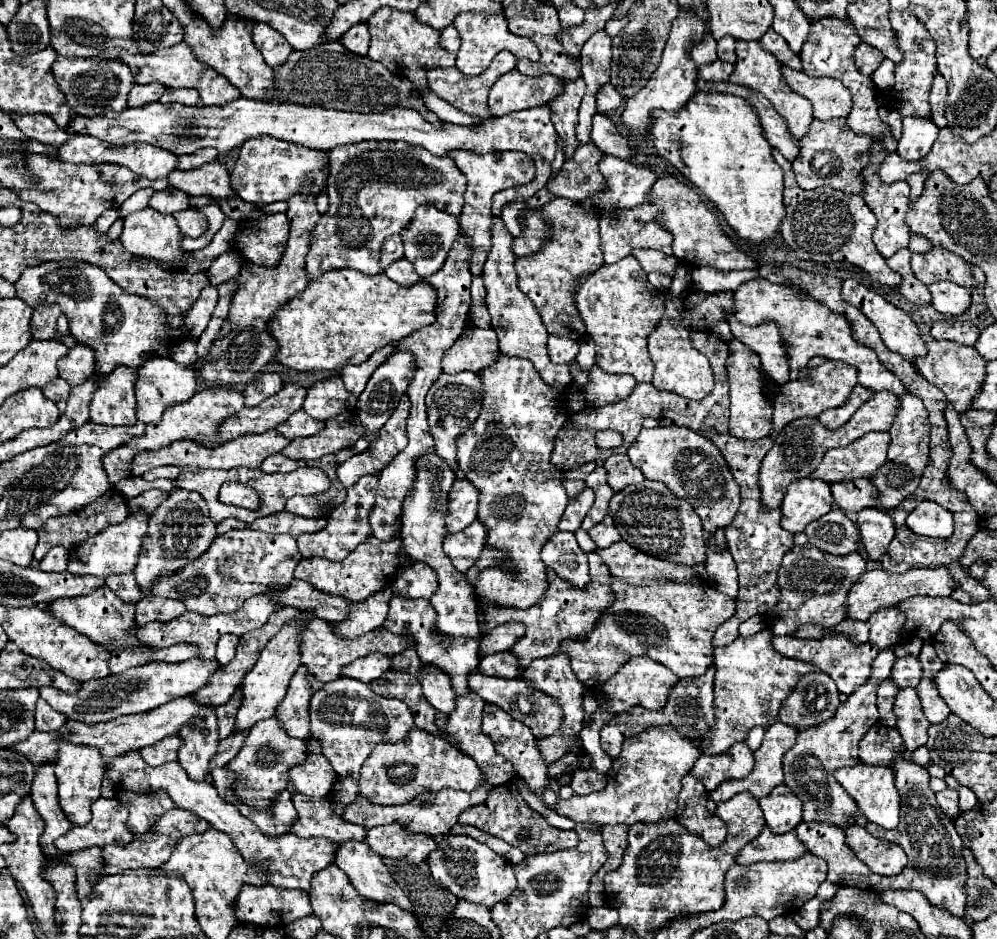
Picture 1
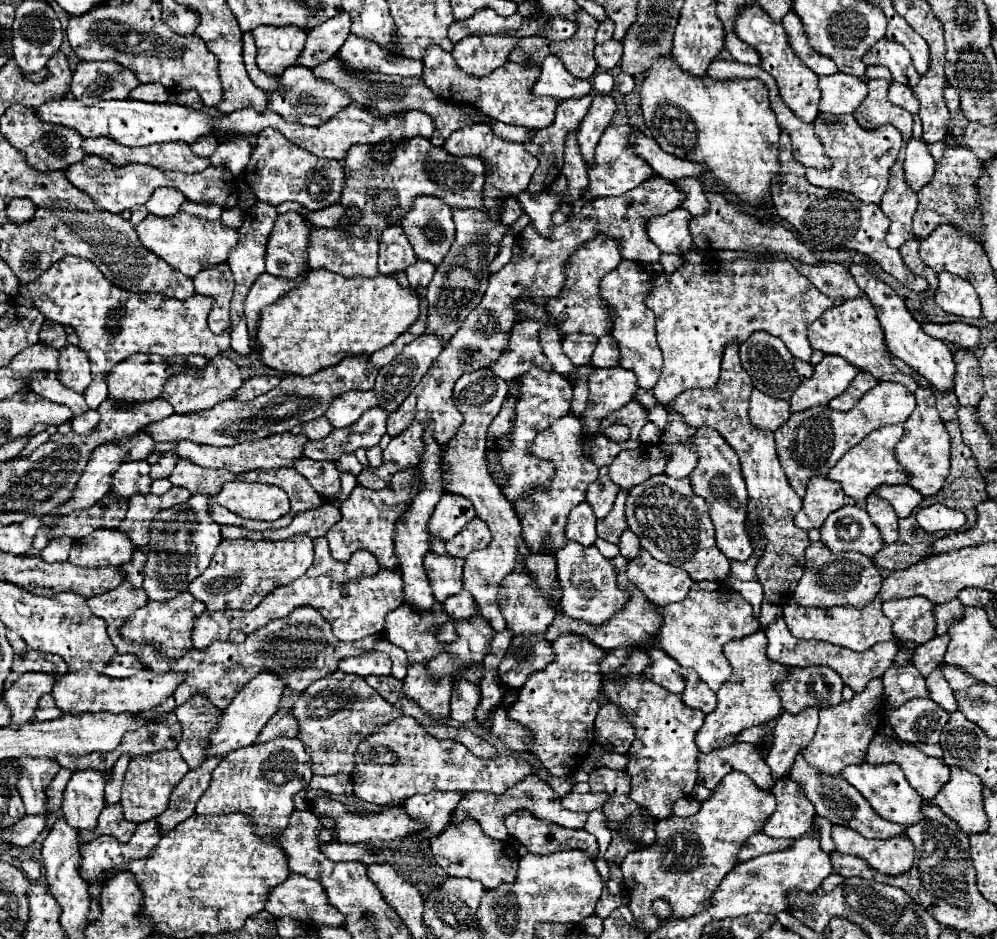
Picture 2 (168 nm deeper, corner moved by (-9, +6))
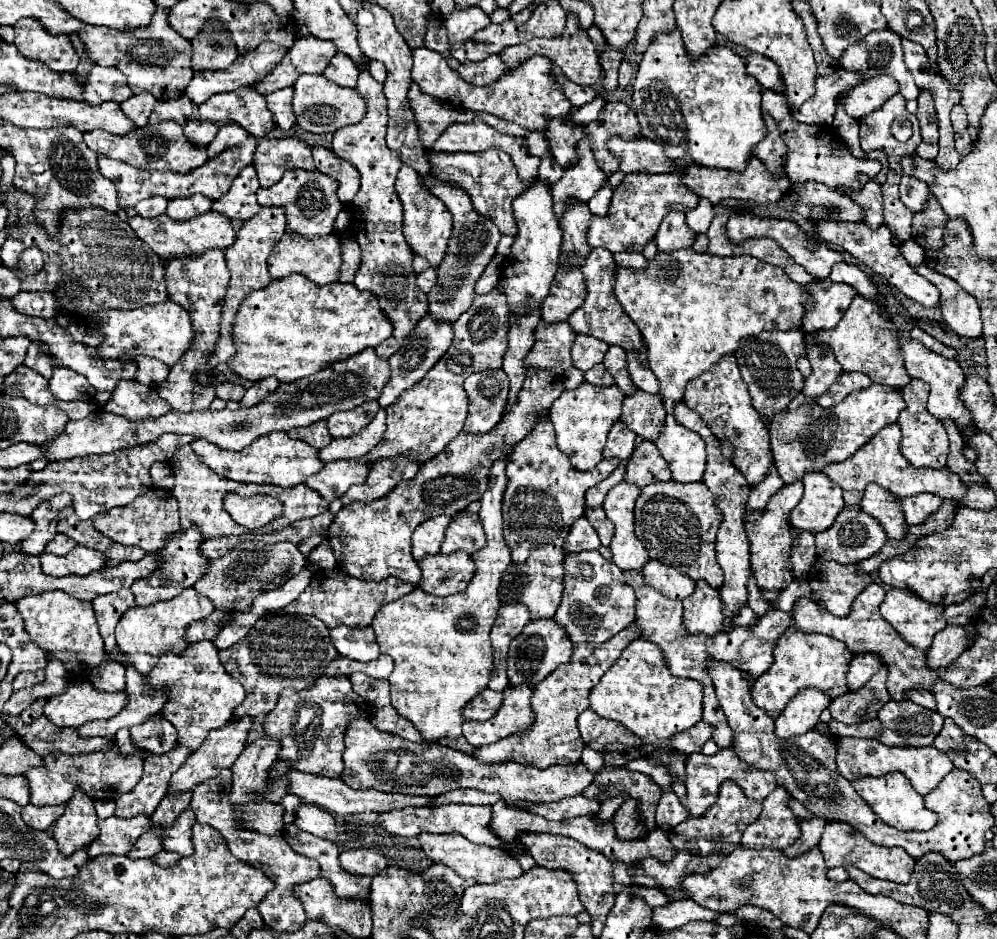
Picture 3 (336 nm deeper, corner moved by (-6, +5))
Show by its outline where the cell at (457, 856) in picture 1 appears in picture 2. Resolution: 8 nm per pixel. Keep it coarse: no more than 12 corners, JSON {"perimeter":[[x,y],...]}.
{"perimeter":[[474,819],[430,839],[450,877],[486,889],[514,883],[518,851],[490,839]]}

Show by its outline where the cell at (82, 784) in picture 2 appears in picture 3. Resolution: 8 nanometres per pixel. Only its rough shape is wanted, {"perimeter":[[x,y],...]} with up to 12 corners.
{"perimeter":[[75,788],[53,838],[63,854],[99,834],[95,802]]}

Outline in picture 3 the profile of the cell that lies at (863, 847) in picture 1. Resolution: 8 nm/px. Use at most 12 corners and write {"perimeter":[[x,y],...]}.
{"perimeter":[[847,822],[825,824],[827,868],[853,864],[873,878],[907,884],[915,858],[877,846]]}

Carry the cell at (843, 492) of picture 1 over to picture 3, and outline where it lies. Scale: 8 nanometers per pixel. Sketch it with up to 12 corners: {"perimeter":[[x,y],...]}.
{"perimeter":[[897,498],[907,524],[921,524],[941,498]]}

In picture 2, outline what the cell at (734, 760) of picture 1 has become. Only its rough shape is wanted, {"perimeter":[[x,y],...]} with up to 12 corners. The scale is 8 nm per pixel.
{"perimeter":[[750,743],[698,755],[698,785],[714,789],[730,771],[762,791],[770,767]]}

